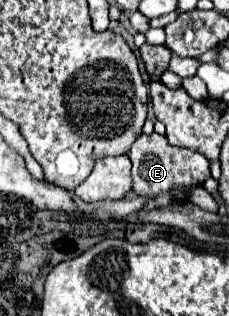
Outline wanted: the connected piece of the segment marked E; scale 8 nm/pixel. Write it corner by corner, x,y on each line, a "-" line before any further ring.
141,134
131,150
129,150
129,158
131,158
131,172
133,172
133,192
137,196
155,196
145,208
161,208
167,206
169,202
185,202
185,190
191,186
197,186
199,182
203,184
211,174
209,174
209,160
189,148
177,148
171,146
167,142
165,136
159,134
151,134
145,136

